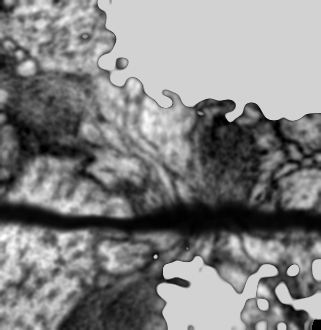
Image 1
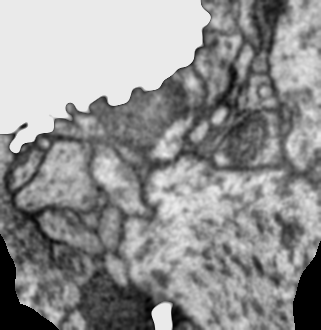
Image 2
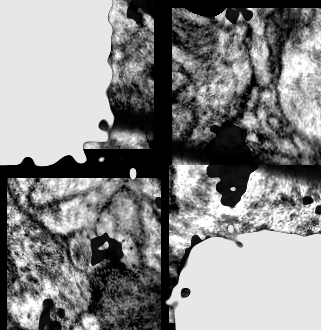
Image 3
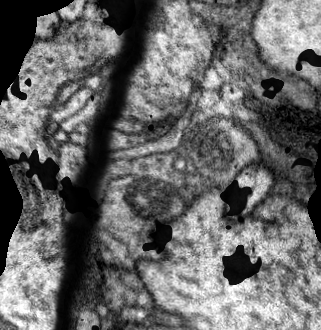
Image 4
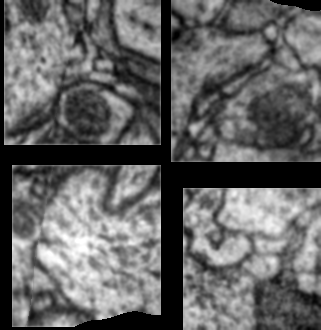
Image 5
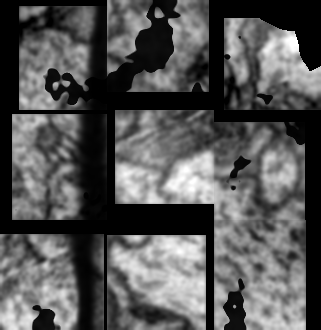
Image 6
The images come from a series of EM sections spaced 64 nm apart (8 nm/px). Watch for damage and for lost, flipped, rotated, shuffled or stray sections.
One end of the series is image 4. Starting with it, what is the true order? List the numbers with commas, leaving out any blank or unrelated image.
4, 5, 1, 6, 3, 2

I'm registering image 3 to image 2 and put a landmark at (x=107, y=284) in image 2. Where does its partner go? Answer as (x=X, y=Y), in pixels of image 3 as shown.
(x=119, y=280)

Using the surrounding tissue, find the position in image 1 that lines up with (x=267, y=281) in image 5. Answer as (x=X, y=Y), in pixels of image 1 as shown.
(x=103, y=96)

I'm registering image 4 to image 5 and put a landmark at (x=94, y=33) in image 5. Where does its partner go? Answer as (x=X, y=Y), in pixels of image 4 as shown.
(x=227, y=61)

